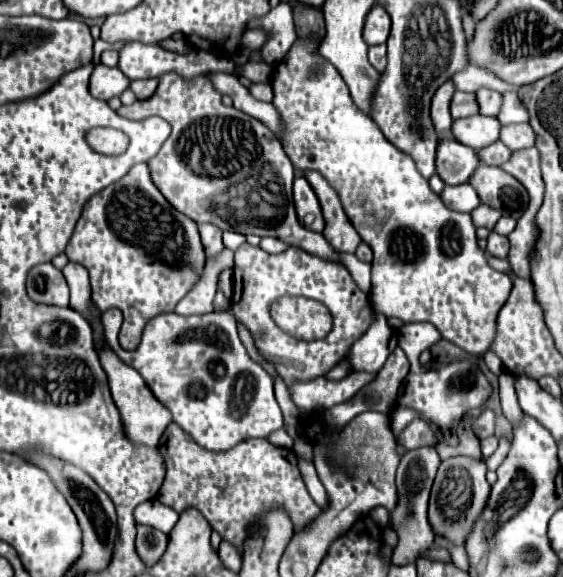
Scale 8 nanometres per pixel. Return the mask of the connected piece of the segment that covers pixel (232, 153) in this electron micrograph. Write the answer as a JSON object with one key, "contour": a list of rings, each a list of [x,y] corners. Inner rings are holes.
{"contour":[[[166,72],[160,76],[158,90],[150,100],[122,106],[118,114],[130,120],[160,116],[172,126],[172,134],[164,142],[164,148],[148,162],[148,166],[154,184],[178,212],[186,214],[196,224],[210,222],[222,230],[242,232],[244,236],[272,236],[288,246],[298,246],[320,258],[338,262],[338,254],[326,238],[320,232],[308,230],[296,218],[292,202],[294,166],[282,144],[276,142],[276,136],[260,120],[236,108],[226,108],[222,104],[222,94],[216,92],[206,74],[184,80],[182,76],[176,76],[176,72]],[[238,184],[256,186],[256,196],[260,196],[256,202],[260,204],[254,204],[254,212],[250,214],[238,214],[236,206],[228,208],[222,206],[224,200],[218,200],[218,196],[228,194],[230,188],[236,188]]]}

